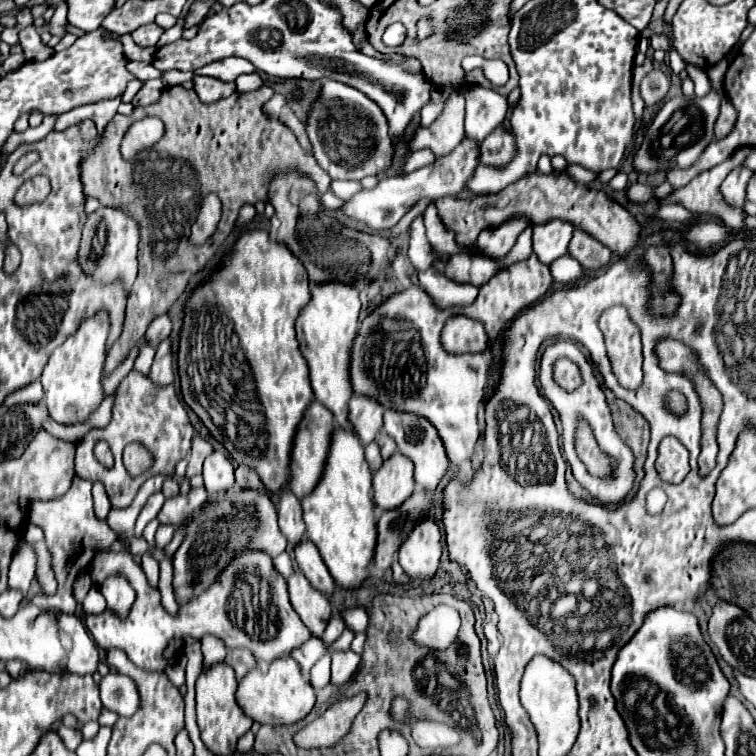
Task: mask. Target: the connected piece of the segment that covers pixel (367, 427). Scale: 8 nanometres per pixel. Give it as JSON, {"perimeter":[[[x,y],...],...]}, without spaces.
{"perimeter":[[[354,394],[350,400],[350,424],[354,434],[362,440],[362,444],[370,444],[378,430],[382,428],[384,406],[378,404],[374,398],[364,394]]]}

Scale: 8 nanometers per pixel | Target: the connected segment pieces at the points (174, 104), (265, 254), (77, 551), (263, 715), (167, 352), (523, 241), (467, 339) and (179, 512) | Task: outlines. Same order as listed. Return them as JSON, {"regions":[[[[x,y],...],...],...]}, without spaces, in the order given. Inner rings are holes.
{"regions":[[[[264,85],[254,92],[234,92],[234,96],[228,96],[226,100],[202,104],[194,90],[186,90],[184,86],[166,88],[158,104],[136,108],[130,116],[116,114],[108,122],[104,138],[98,140],[94,156],[88,156],[86,164],[82,164],[86,196],[96,198],[102,206],[130,212],[142,228],[138,278],[128,294],[124,328],[108,352],[104,376],[110,376],[112,370],[126,360],[128,352],[144,336],[146,326],[156,316],[168,312],[168,308],[182,296],[188,280],[218,256],[234,230],[238,210],[244,204],[256,204],[258,200],[268,202],[266,182],[270,182],[270,176],[280,172],[280,168],[296,170],[314,180],[318,194],[324,194],[330,188],[330,176],[314,164],[314,158],[304,152],[293,132],[262,114],[262,104],[274,94],[271,87]],[[146,116],[160,118],[166,124],[166,132],[156,146],[140,152],[132,162],[124,162],[120,156],[120,140],[132,122]],[[210,192],[218,194],[222,200],[222,220],[206,244],[190,246],[190,224],[196,220],[202,198]],[[138,290],[140,294],[150,294],[150,304],[138,304]]],[[[246,228],[220,270],[190,296],[184,308],[186,314],[178,350],[184,402],[198,414],[210,434],[224,442],[234,462],[254,468],[272,494],[280,494],[290,484],[292,442],[306,408],[314,400],[308,366],[300,354],[294,332],[296,318],[308,302],[308,274],[302,262],[286,246],[272,240],[266,230]]],[[[76,476],[70,490],[64,496],[54,498],[54,500],[44,500],[44,502],[36,500],[34,504],[30,504],[28,522],[34,522],[44,530],[48,548],[52,552],[52,564],[54,564],[56,580],[58,580],[58,592],[56,594],[52,594],[52,596],[38,594],[36,598],[32,598],[32,604],[42,608],[42,610],[50,610],[50,612],[74,614],[76,600],[72,596],[72,584],[74,584],[76,576],[82,570],[88,568],[88,562],[94,558],[96,552],[110,548],[110,544],[118,536],[118,534],[114,534],[114,530],[108,524],[104,524],[102,520],[98,520],[94,516],[94,510],[92,510],[92,482]],[[84,548],[88,548],[88,554],[82,552]]],[[[282,656],[270,662],[268,666],[262,668],[258,664],[254,670],[250,670],[238,684],[238,704],[242,704],[242,710],[256,722],[260,724],[270,724],[270,726],[290,726],[302,720],[314,706],[316,694],[308,678],[300,672],[300,666],[294,658]]],[[[170,338],[162,340],[150,370],[150,378],[158,380],[158,384],[170,384],[174,380],[174,370],[172,370],[172,344]]],[[[528,226],[522,232],[522,238],[518,238],[516,246],[510,250],[510,256],[506,256],[506,260],[500,260],[500,262],[502,262],[502,266],[510,266],[518,260],[524,260],[530,254],[532,254],[532,226]]],[[[454,316],[446,322],[442,332],[442,346],[448,352],[480,352],[486,348],[486,332],[482,324],[466,316]]],[[[204,486],[192,488],[188,494],[180,494],[176,498],[170,498],[168,502],[164,502],[164,508],[158,514],[158,522],[180,526],[182,520],[192,516],[194,510],[198,510],[206,502],[206,498],[208,498],[208,494],[206,494]]]]}

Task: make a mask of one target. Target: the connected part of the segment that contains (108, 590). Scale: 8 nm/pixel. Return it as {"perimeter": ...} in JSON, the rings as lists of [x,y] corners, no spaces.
{"perimeter":[[[110,576],[110,580],[106,580],[106,584],[102,584],[100,592],[106,598],[108,610],[112,610],[114,614],[118,614],[120,618],[126,618],[134,600],[136,600],[136,592],[130,588],[128,580],[122,576]]]}

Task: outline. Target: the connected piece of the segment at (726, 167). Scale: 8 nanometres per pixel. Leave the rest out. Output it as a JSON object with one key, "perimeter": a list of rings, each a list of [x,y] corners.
{"perimeter":[[[750,146],[738,148],[726,162],[714,166],[712,170],[706,170],[706,172],[698,174],[698,176],[696,176],[692,182],[688,182],[684,188],[674,190],[674,194],[668,194],[666,198],[658,200],[658,204],[672,204],[672,202],[678,202],[678,204],[682,204],[682,206],[688,208],[688,210],[716,216],[716,218],[720,218],[726,226],[730,226],[730,228],[734,228],[734,230],[742,230],[742,228],[744,228],[744,216],[742,216],[742,210],[736,208],[736,206],[728,206],[728,204],[724,202],[724,198],[722,198],[722,194],[720,194],[720,184],[724,182],[724,178],[728,176],[728,172],[730,172],[734,166],[740,166],[740,164],[746,160],[746,156],[750,156],[752,152],[754,152],[754,148],[750,148]]]}

